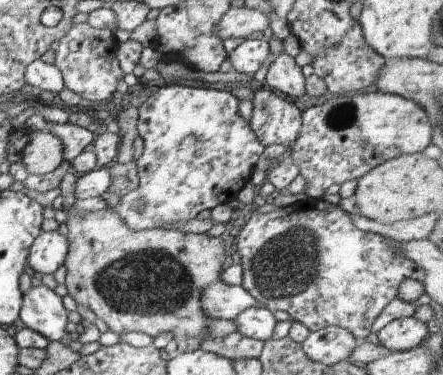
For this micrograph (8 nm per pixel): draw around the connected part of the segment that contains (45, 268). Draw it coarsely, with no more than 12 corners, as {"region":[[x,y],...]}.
{"region":[[41,231],[27,262],[37,274],[53,274],[64,264],[66,236]]}

